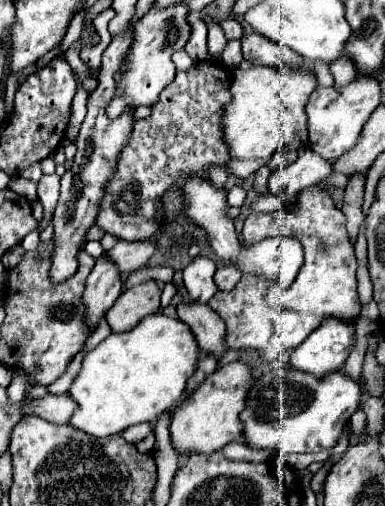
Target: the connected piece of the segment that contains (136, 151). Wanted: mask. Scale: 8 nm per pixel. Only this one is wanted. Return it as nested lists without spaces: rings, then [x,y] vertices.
[[[207,60],[195,62],[189,70],[177,72],[175,80],[165,86],[165,90],[159,94],[159,100],[151,108],[151,116],[137,120],[133,124],[129,142],[121,150],[117,158],[117,166],[113,172],[113,178],[105,186],[103,200],[99,204],[99,214],[97,214],[97,226],[113,234],[121,240],[149,240],[161,220],[161,196],[167,192],[173,184],[181,186],[181,182],[191,176],[205,176],[205,170],[209,164],[225,164],[229,160],[225,142],[223,142],[223,132],[221,132],[221,114],[223,106],[229,102],[229,84],[231,84],[231,74],[223,64],[211,64]]]

